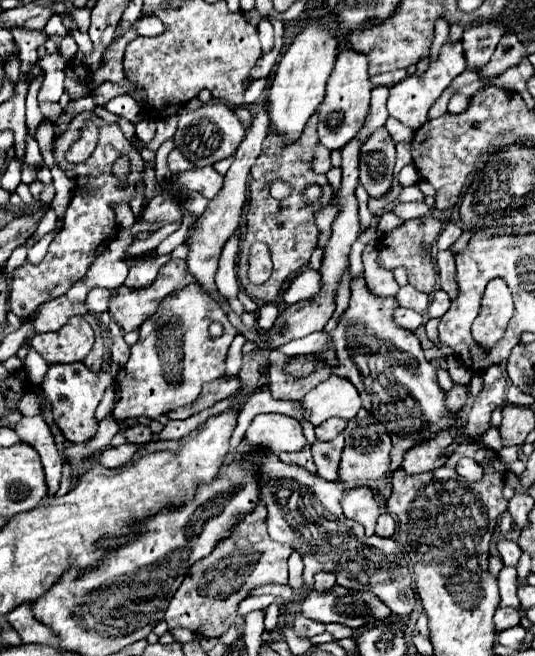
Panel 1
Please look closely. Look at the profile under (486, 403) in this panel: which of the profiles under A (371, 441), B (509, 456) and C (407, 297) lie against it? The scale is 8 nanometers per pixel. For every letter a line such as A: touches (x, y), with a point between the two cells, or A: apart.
A: apart
B: apart
C: apart

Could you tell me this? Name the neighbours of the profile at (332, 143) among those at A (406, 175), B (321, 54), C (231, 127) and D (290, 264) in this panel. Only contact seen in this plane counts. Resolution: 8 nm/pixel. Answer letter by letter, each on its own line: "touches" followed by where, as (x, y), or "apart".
A: apart
B: touches (326, 82)
C: apart
D: touches (317, 127)

